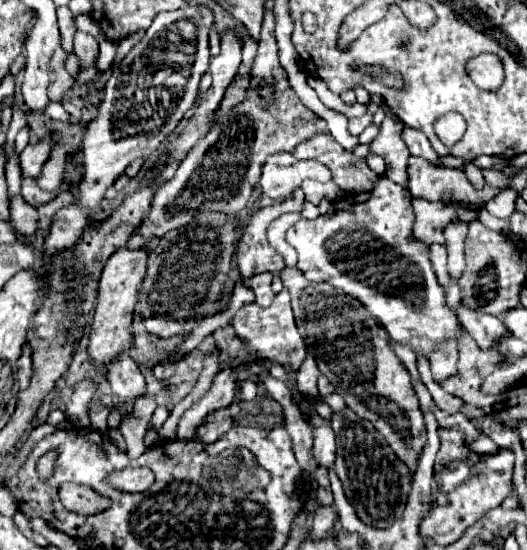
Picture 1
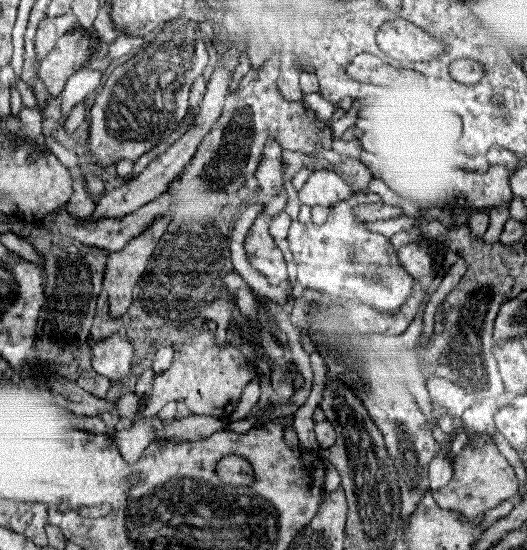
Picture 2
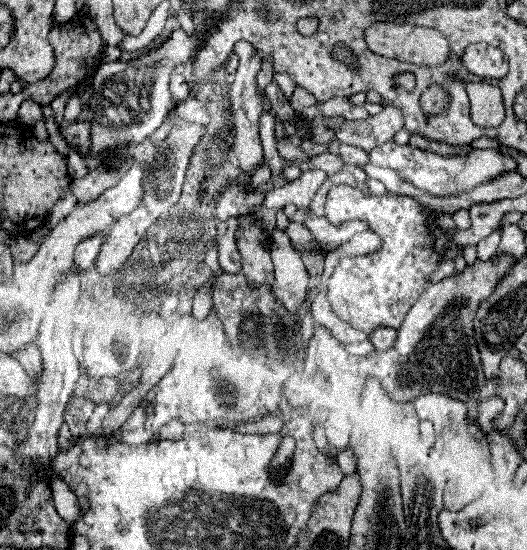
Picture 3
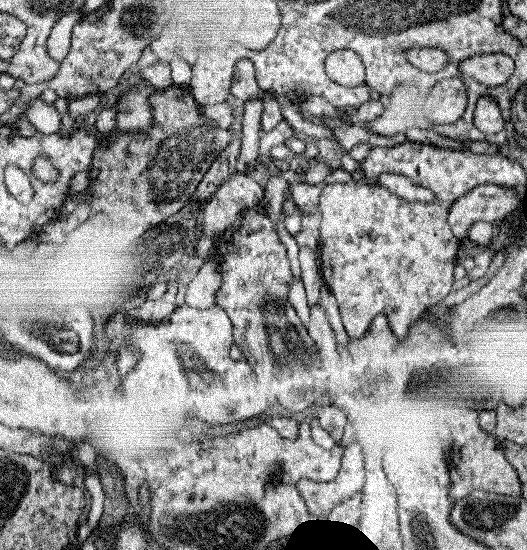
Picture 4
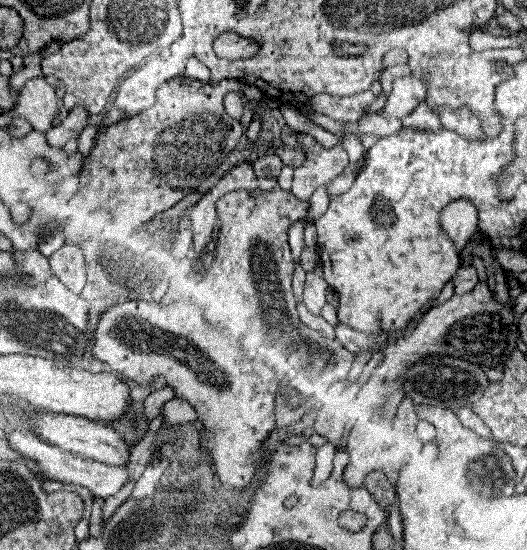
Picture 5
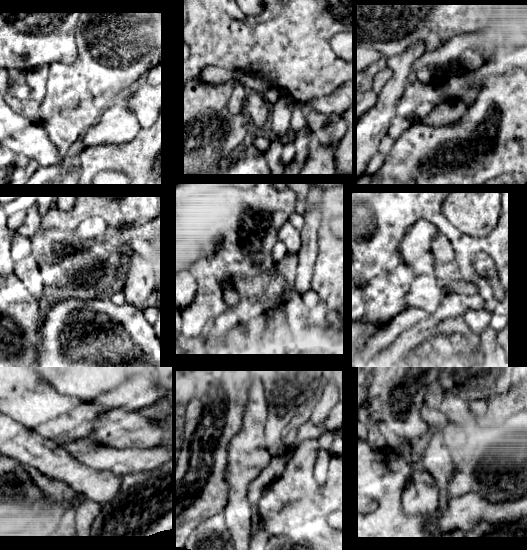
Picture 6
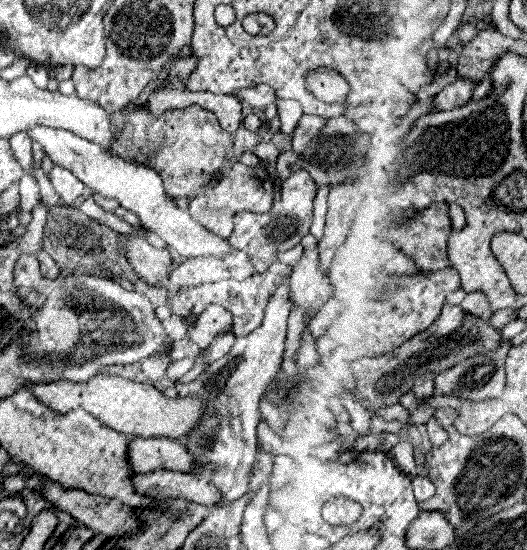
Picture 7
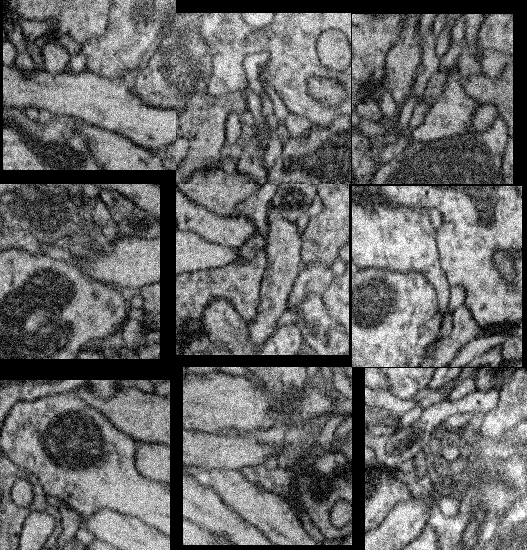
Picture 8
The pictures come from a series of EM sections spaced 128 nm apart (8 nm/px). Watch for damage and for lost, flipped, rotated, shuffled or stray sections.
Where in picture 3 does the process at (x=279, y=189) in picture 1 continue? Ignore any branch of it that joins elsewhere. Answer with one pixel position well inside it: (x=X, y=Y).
(x=247, y=104)

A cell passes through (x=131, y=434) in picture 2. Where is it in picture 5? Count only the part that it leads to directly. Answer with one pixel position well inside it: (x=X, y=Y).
(x=142, y=340)

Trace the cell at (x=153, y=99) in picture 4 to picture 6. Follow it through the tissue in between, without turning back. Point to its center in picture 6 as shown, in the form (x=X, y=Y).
(x=189, y=141)

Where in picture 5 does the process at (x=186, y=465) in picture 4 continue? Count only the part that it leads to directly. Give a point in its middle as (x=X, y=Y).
(x=314, y=519)

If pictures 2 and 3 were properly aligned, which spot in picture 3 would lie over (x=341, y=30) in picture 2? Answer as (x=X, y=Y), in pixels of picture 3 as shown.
(x=330, y=26)

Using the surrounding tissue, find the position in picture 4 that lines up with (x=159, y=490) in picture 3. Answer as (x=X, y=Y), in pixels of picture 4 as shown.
(x=156, y=486)

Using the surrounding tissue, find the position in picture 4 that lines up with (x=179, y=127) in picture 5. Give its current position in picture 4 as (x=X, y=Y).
(x=178, y=132)

